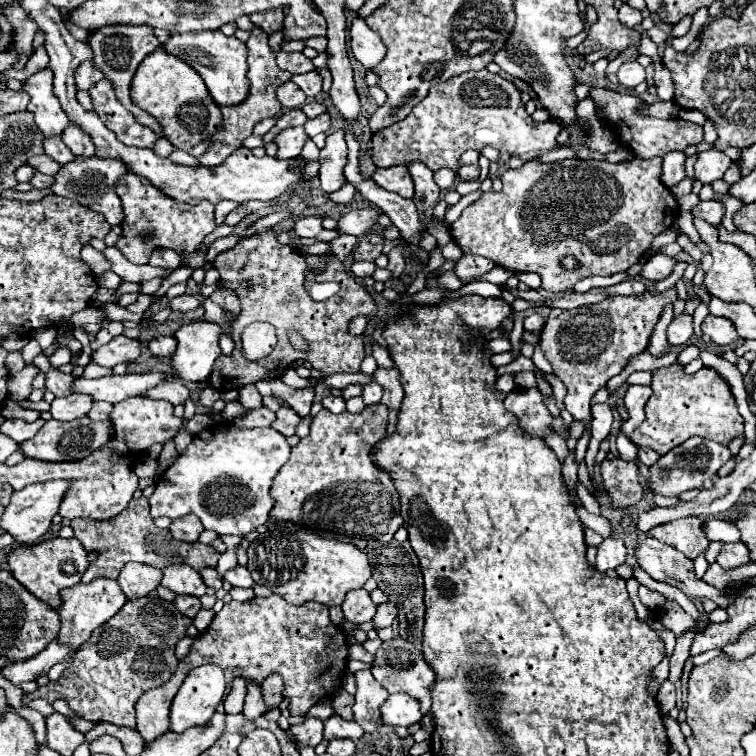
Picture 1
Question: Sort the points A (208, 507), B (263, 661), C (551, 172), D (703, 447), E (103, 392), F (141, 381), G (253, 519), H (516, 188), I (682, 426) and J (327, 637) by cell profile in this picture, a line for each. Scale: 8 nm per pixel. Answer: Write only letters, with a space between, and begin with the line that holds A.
A G
B J
C H
D
E F
I

